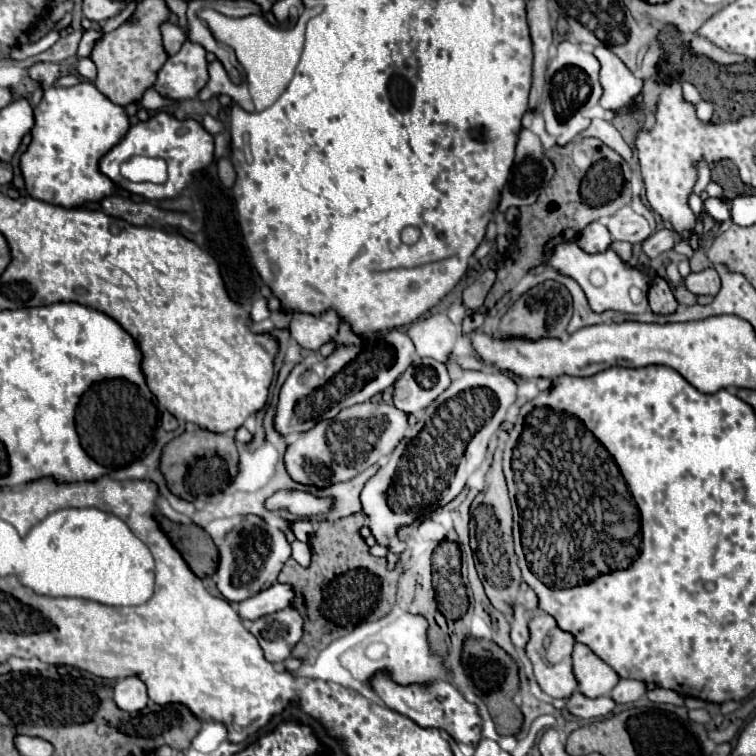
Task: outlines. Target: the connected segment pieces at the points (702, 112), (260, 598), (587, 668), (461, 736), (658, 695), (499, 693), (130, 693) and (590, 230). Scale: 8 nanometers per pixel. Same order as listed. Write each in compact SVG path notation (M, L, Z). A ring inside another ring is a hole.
M701 100L696 106L697 117L704 123L707 124L711 121L714 106L712 103Z
M275 583L273 587L241 601L239 615L245 619L257 619L261 615L269 615L289 607L291 601L293 601L293 587L289 587L287 583Z
M575 643L573 647L573 675L579 683L579 691L589 699L609 695L619 681L617 673L583 643Z
M379 671L371 677L371 687L373 691L381 697L381 701L401 713L413 719L421 727L433 727L433 729L443 729L447 731L455 741L475 745L481 739L481 719L477 715L477 707L467 703L465 697L449 683L443 679L431 681L431 683L411 683L411 685L399 685L391 679L389 671Z
M655 687L655 689L649 689L647 691L647 699L653 701L653 703L671 703L671 705L683 705L683 697L677 695L675 691L669 691L669 689L661 689L661 687Z
M467 637L463 641L463 655L461 655L461 663L467 669L467 675L471 677L477 693L483 697L483 703L489 705L489 713L491 719L497 727L499 735L517 735L523 723L523 715L521 711L517 711L517 707L511 703L511 697L517 693L519 689L519 677L517 677L517 665L513 663L513 659L493 641L485 641L485 639L471 639ZM479 661L481 661L481 673L479 673Z
M125 677L115 683L115 703L123 711L141 711L147 705L147 689L139 677Z
M599 221L587 225L577 239L577 245L587 253L601 253L609 247L609 243L611 243L609 229Z

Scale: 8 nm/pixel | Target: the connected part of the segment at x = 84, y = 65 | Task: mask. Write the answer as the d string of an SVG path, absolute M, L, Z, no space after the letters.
M81 57L77 61L77 71L81 77L85 77L87 81L95 81L95 75L97 75L97 69L93 65L93 61L89 57Z

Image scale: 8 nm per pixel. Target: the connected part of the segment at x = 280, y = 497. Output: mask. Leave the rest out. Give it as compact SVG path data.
M279 491L273 497L267 499L267 509L289 509L299 517L311 517L317 513L329 511L329 501L327 499L317 499L315 495L309 493L289 493L289 491Z

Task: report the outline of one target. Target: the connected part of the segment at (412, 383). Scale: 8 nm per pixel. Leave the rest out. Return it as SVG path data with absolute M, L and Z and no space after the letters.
M415 357L393 385L393 405L407 415L423 411L449 387L449 383L451 379L445 365L435 359Z

